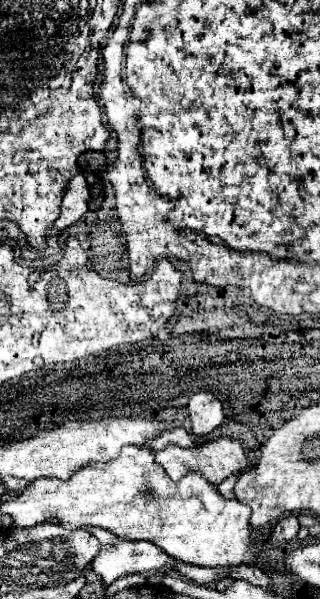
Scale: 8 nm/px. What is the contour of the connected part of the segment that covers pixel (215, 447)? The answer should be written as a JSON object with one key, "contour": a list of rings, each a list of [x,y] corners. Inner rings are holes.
{"contour":[[[218,438],[218,440],[210,440],[204,442],[200,446],[194,448],[180,448],[180,446],[168,446],[164,450],[156,452],[156,462],[166,470],[166,474],[172,480],[180,480],[184,478],[188,472],[200,472],[212,486],[218,486],[222,480],[226,480],[232,474],[240,474],[246,472],[250,468],[254,468],[254,464],[250,464],[250,460],[246,458],[242,446],[238,440],[232,438]]]}

